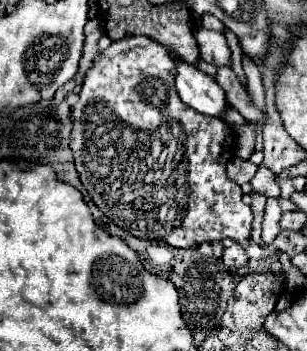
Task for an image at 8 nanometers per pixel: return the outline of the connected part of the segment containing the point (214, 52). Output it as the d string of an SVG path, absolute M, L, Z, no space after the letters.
M195 28L193 32L201 58L209 64L215 66L229 66L231 62L231 52L225 40L223 32L215 32L215 30L207 30L207 28Z

